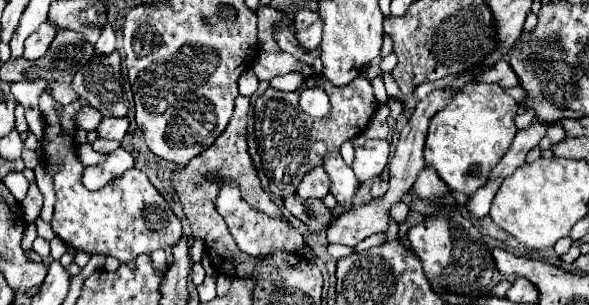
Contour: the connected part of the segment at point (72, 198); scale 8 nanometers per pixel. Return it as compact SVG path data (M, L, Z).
M48 91L40 95L40 113L44 119L42 153L50 167L56 191L54 217L50 223L56 237L76 251L88 255L112 255L118 261L132 261L142 253L150 255L156 249L170 249L176 245L182 237L180 219L140 169L129 169L98 191L90 191L82 185L84 165L76 151L76 115L80 109L80 99L62 105Z

